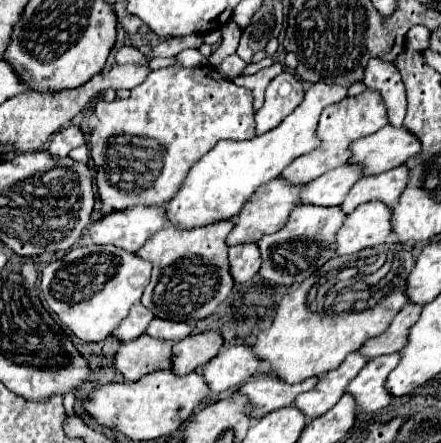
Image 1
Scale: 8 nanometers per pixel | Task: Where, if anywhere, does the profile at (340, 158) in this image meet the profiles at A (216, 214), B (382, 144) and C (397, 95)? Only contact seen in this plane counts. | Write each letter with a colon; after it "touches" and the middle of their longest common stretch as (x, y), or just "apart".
A: touches (316, 133)
B: touches (363, 137)
C: touches (383, 100)

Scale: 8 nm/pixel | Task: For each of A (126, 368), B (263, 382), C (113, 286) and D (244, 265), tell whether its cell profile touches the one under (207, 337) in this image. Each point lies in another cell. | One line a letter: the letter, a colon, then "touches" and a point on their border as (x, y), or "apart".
A: touches (172, 355)
B: apart
C: apart
D: apart

